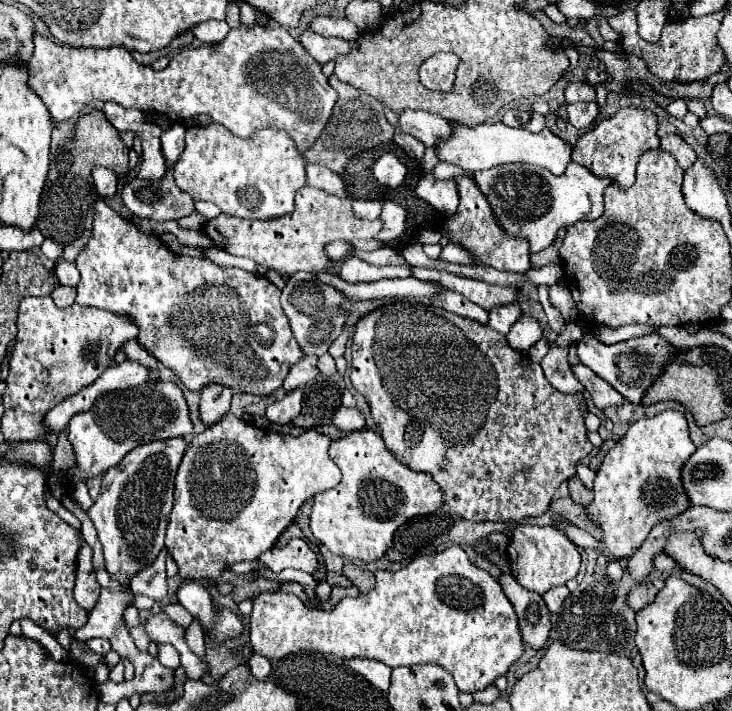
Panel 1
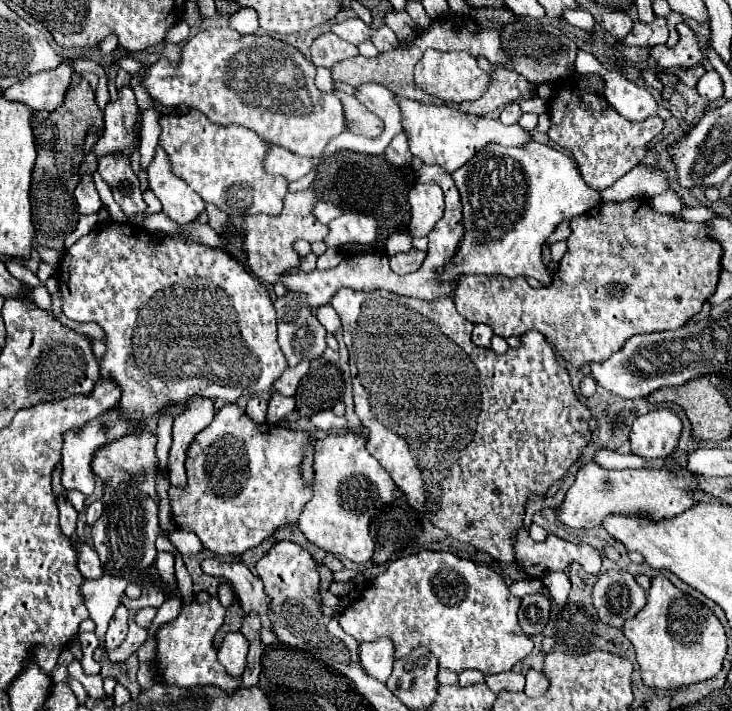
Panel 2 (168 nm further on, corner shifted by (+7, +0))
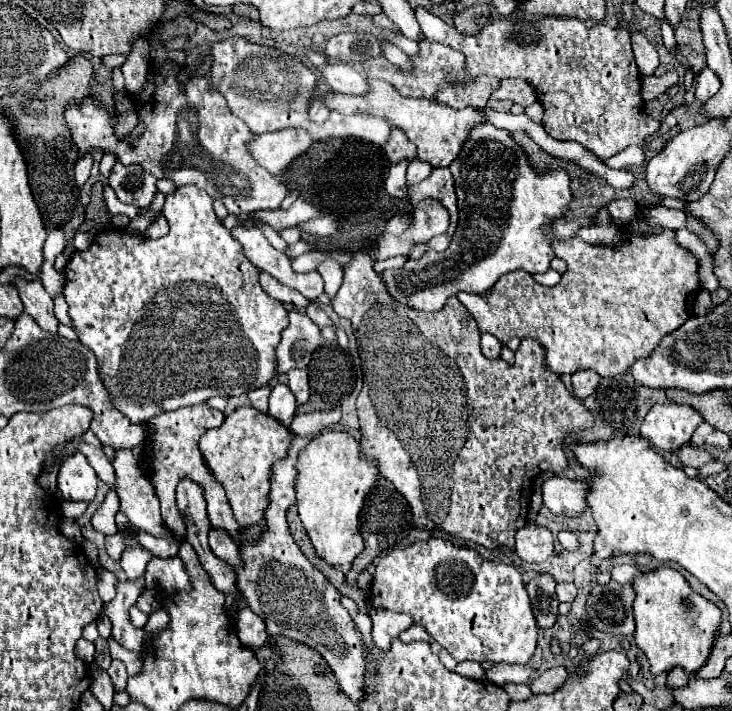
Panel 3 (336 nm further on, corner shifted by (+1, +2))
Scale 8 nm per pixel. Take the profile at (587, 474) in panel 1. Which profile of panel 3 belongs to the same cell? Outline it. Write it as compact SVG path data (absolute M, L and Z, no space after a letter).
M561 476L547 478L541 486L543 504L559 516L581 518L585 510L589 510L587 494L591 490L591 482L587 480L569 480Z

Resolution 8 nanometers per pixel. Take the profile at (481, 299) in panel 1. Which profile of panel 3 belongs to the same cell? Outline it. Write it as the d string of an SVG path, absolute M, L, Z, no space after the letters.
M623 226L623 232L625 234L621 234L621 242L617 246L591 246L591 244L585 244L581 238L569 238L565 242L555 244L553 246L555 248L555 254L569 264L567 272L561 276L561 282L557 286L551 286L551 288L541 286L535 280L531 280L531 276L527 272L517 270L517 272L511 272L511 274L501 276L499 282L489 292L485 292L485 296L483 294L471 294L471 292L459 292L457 298L469 310L469 314L475 318L475 322L477 322L477 326L479 326L481 332L489 332L489 334L493 334L501 342L509 342L513 336L517 336L517 338L525 338L525 336L537 338L547 348L547 364L549 364L549 368L553 372L557 372L557 374L573 374L577 370L587 370L587 368L589 370L595 370L601 378L609 378L609 376L615 376L615 374L623 374L631 366L631 362L635 362L639 358L647 358L651 354L651 348L661 340L661 336L665 336L667 332L673 332L675 328L679 328L689 318L687 312L689 312L689 308L693 308L691 304L693 304L697 292L701 290L701 282L699 282L699 260L689 250L685 250L685 248L679 246L679 242L675 240L675 230L661 228L659 234L645 236L639 230L631 230L629 226Z

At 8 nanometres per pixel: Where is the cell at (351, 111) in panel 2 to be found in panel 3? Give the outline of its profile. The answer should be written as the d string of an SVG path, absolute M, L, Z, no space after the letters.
M391 126L391 134L389 134L389 140L383 144L383 150L391 162L399 158L409 158L409 160L415 158L415 146L409 142L405 132L395 126Z

